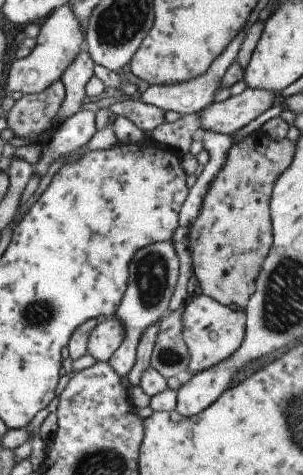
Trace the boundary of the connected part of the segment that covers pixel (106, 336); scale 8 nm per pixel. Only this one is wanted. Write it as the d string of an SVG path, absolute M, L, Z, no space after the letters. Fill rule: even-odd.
M108 317L97 323L88 333L86 354L91 355L97 362L106 362L122 343L122 339L124 339L122 325L118 323L116 317Z

